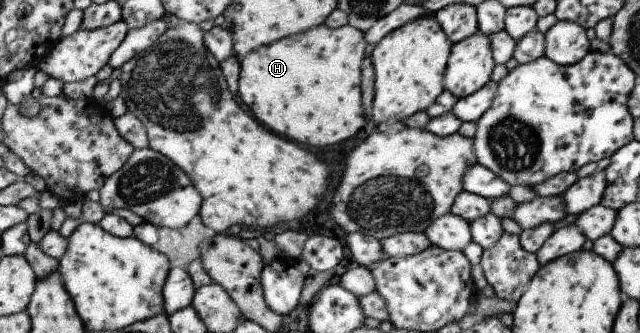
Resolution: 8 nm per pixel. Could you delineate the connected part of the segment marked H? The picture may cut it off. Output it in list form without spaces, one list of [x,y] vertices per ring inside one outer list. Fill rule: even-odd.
[[[351,25],[337,28],[317,26],[275,41],[275,46],[259,46],[259,50],[240,58],[237,94],[241,102],[275,134],[283,134],[297,144],[325,148],[351,138],[361,128],[369,128],[360,95],[360,66],[366,44],[363,33]]]

